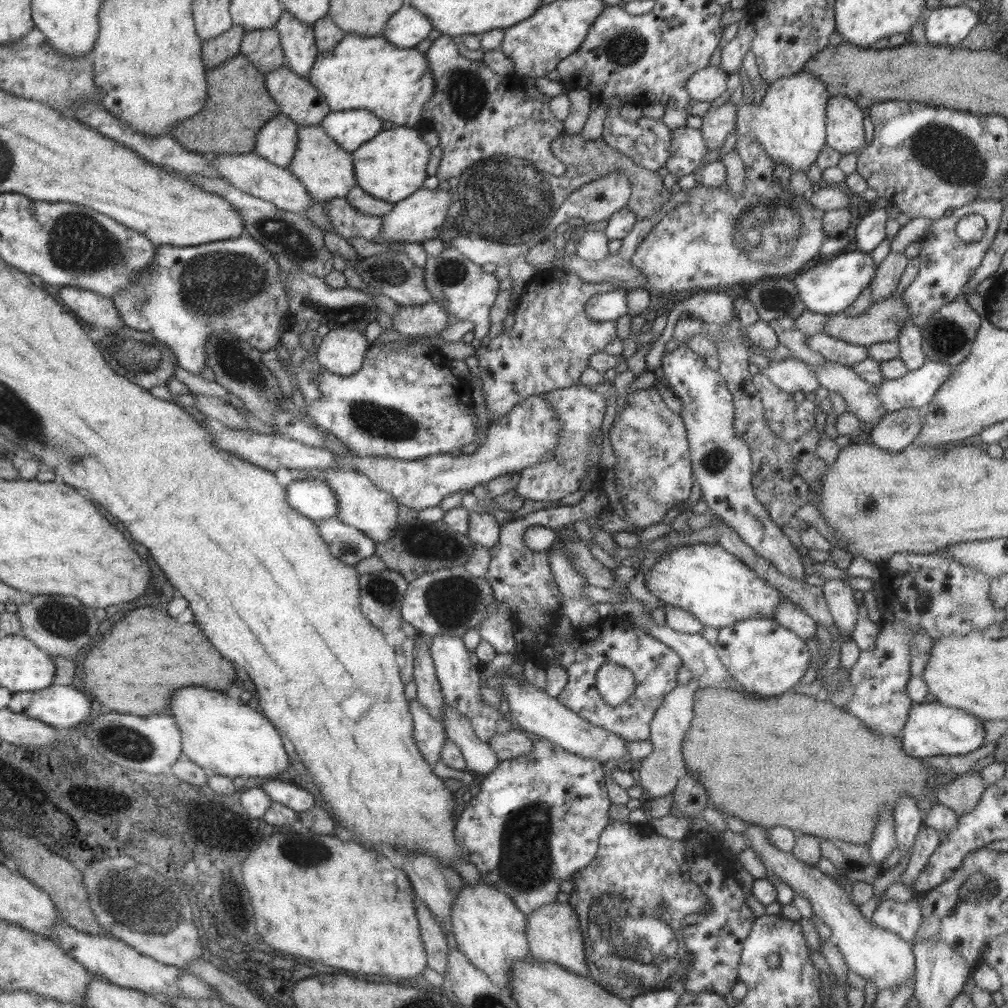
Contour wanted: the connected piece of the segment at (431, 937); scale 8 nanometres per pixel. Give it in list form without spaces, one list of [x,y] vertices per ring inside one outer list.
[[[419,898],[414,902],[414,913],[417,919],[419,936],[425,949],[427,967],[443,976],[443,972],[447,968],[448,947],[440,924]]]

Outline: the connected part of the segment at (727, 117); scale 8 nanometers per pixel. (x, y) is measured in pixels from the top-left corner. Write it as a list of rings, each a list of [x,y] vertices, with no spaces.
[[[727,102],[717,107],[709,107],[702,116],[702,123],[698,129],[707,152],[720,148],[728,134],[734,130],[736,106],[737,104]]]

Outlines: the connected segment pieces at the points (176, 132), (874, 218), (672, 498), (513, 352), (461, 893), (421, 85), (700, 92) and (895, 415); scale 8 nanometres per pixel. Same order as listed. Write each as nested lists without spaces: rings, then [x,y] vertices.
[[[241,53],[224,63],[206,68],[207,96],[200,111],[176,122],[167,132],[178,145],[194,153],[234,155],[253,152],[261,125],[280,113],[276,102],[267,94],[265,75]]]
[[[871,208],[855,227],[857,250],[870,253],[885,237],[887,214],[882,208]]]
[[[652,386],[647,389],[636,389],[629,396],[627,393],[627,405],[613,419],[608,439],[617,456],[617,462],[610,469],[605,483],[609,492],[609,505],[614,506],[627,523],[639,529],[661,523],[663,516],[671,508],[687,500],[694,477],[691,472],[684,426],[679,415],[665,406]]]
[[[547,266],[537,271],[524,286],[513,312],[513,324],[489,339],[486,346],[475,344],[474,356],[477,358],[477,376],[481,380],[481,392],[485,396],[483,404],[487,409],[488,420],[507,414],[520,400],[544,394],[546,392],[567,388],[578,382],[579,375],[588,366],[588,358],[596,352],[603,351],[606,344],[616,337],[614,323],[595,322],[584,313],[586,300],[595,294],[612,291],[609,282],[585,282],[575,273]]]
[[[481,880],[475,884],[465,882],[458,890],[456,897],[450,904],[450,932],[454,934],[454,940],[458,949],[467,957],[469,963],[481,973],[485,974],[492,984],[504,992],[509,990],[509,972],[514,960],[520,961],[530,956],[528,944],[524,937],[526,915],[523,914],[507,894],[499,890],[491,883]]]
[[[344,34],[341,42],[333,46],[329,52],[318,53],[306,80],[324,96],[330,111],[367,109],[381,121],[387,120],[393,125],[409,128],[417,128],[417,124],[421,122],[420,112],[423,103],[427,102],[435,88],[425,54],[417,52],[414,48],[397,48],[387,39],[383,39],[383,36],[361,34]]]
[[[707,66],[693,72],[685,84],[685,91],[693,100],[712,102],[726,89],[726,74],[719,66]]]
[[[901,408],[883,415],[870,429],[868,441],[888,453],[901,452],[912,444],[923,422],[921,408]]]

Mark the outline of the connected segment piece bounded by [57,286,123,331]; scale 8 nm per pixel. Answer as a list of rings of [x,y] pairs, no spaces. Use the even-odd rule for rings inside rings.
[[[61,286],[57,290],[64,307],[79,320],[106,331],[117,330],[122,324],[111,299],[92,290],[79,287]]]

